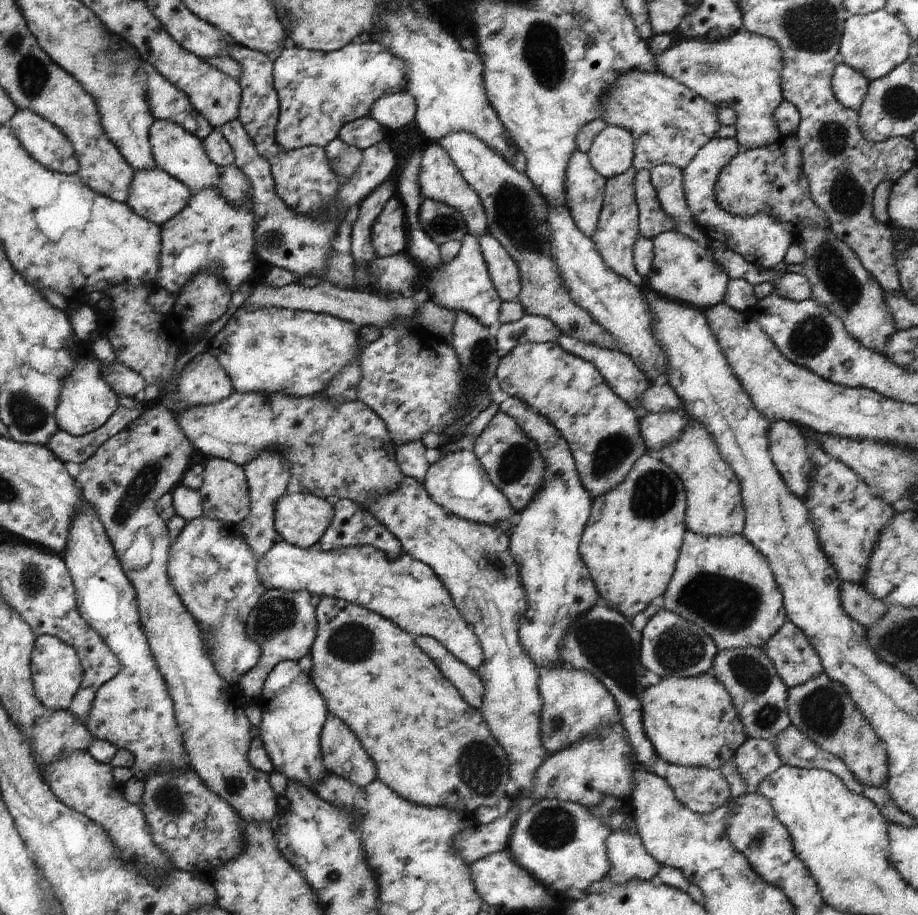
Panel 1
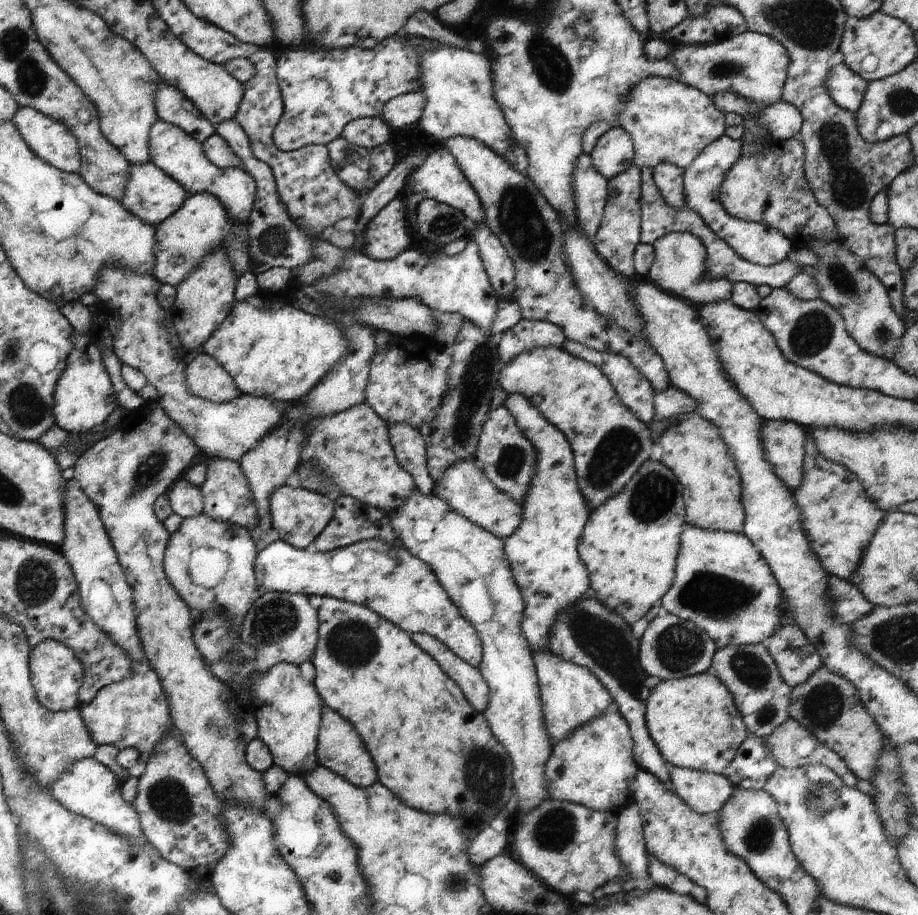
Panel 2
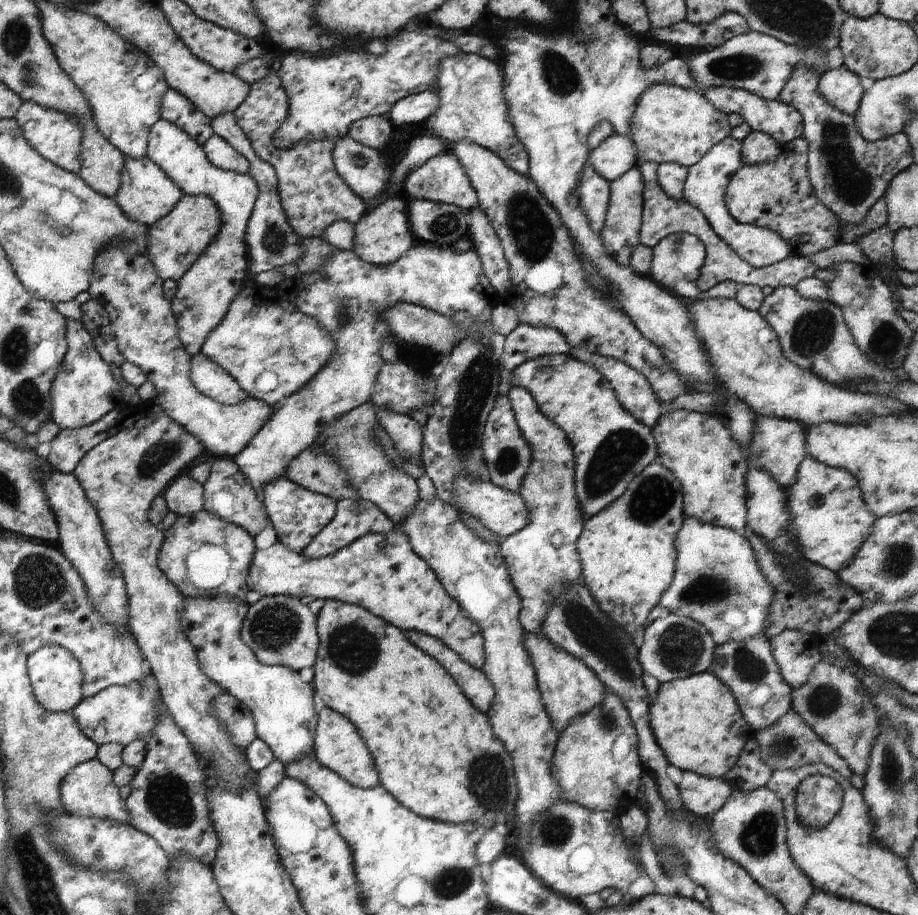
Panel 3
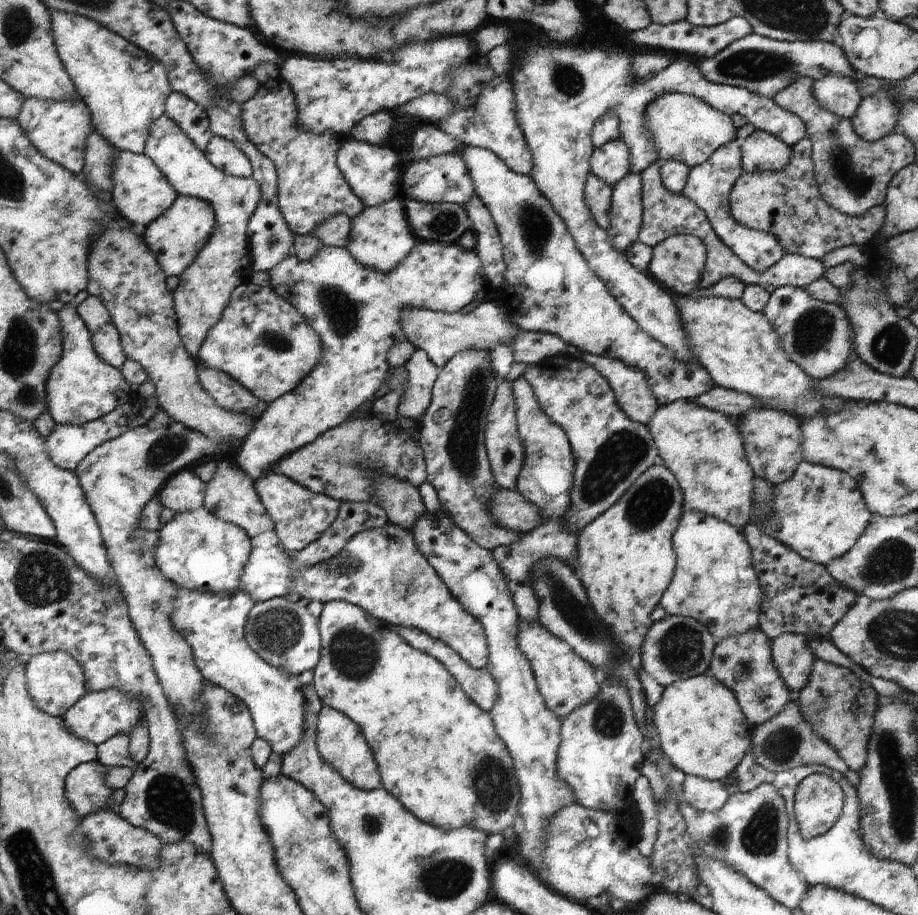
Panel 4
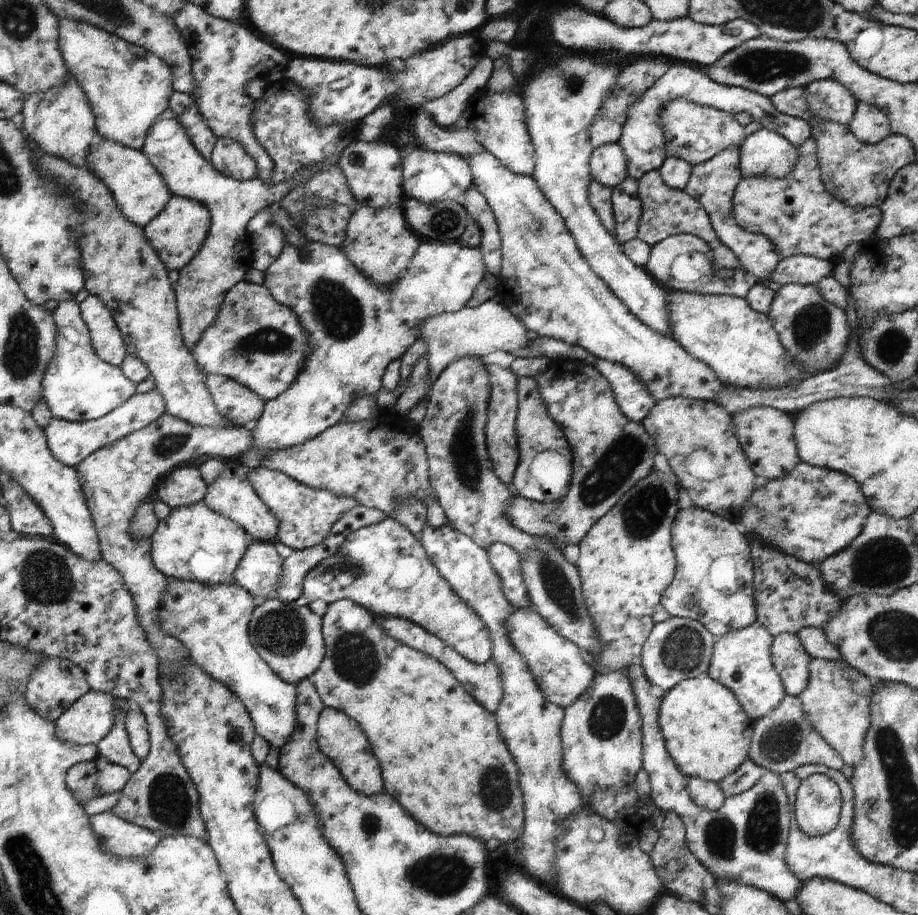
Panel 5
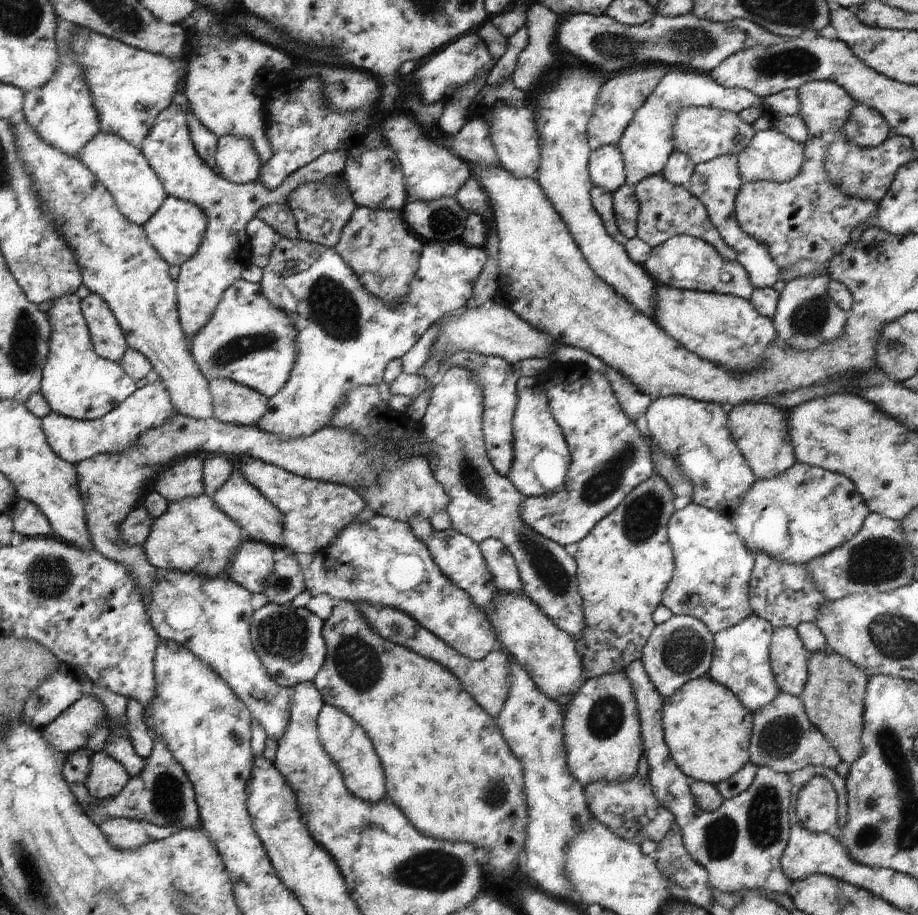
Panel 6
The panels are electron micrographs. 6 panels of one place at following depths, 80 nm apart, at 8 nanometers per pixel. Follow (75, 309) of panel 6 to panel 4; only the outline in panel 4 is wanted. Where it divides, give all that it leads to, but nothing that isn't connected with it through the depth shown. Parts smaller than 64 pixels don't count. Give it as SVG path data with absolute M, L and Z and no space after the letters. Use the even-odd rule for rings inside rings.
M67 304L55 312L60 326L61 354L59 360L48 370L45 379L46 411L54 423L68 425L82 425L97 420L100 416L115 410L120 404L129 401L134 397L132 387L122 376L120 369L105 364L93 350L90 341L89 331L85 328L84 322L76 313L76 307Z

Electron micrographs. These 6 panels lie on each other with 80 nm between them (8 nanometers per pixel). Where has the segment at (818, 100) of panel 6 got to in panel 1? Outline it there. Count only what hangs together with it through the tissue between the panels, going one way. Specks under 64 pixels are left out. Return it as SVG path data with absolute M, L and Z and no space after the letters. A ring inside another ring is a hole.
M838 63L830 78L830 89L835 100L845 108L857 112L869 81L848 64Z

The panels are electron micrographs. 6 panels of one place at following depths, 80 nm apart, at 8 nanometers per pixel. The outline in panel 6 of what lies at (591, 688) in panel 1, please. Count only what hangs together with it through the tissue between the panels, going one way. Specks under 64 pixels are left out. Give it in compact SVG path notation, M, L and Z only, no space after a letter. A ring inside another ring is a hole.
M499 592L484 612L501 648L521 665L535 686L549 699L571 699L583 682L582 666L574 639L559 630L523 593Z

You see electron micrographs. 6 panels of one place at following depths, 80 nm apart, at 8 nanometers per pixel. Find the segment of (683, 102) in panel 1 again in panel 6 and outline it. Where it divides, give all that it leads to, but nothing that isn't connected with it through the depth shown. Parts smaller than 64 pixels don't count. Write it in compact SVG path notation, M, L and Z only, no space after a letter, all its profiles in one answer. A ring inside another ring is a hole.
M683 107L676 111L673 122L674 150L682 152L695 165L725 155L736 158L755 134L752 126L741 121L737 114L719 109Z

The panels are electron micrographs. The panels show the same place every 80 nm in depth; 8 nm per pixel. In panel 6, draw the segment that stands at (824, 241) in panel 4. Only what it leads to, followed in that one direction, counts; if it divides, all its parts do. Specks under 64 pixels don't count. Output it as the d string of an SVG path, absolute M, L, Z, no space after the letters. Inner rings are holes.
M810 137L804 142L804 159L795 178L784 183L767 181L742 183L735 195L734 217L739 228L768 250L771 260L778 266L779 270L788 269L794 262L801 259L826 264L849 241L851 229L854 226L863 222L869 223L867 227L873 224L871 218L876 216L878 203L846 195L832 183L830 176L824 169L827 147L826 138Z

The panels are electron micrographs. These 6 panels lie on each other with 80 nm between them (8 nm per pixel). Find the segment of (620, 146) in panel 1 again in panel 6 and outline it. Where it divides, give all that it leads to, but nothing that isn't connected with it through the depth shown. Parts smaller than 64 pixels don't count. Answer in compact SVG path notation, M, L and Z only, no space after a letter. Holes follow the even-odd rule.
M605 145L590 151L588 177L593 187L612 193L624 184L624 164L618 145Z

